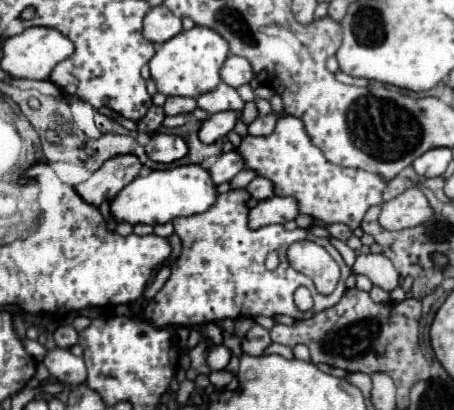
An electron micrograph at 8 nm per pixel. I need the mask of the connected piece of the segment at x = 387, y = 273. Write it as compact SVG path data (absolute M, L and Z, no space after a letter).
M360 254L352 270L368 276L374 286L380 286L386 292L392 292L400 284L400 274L384 254Z

